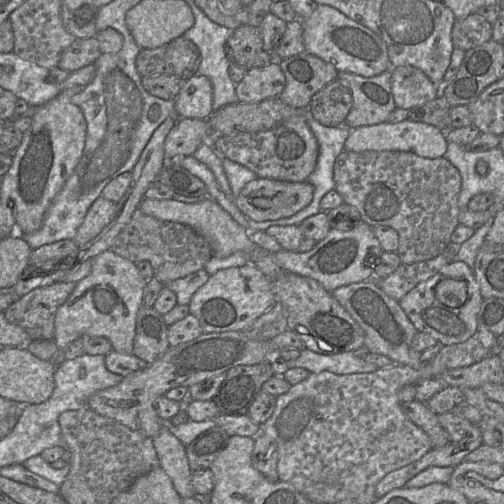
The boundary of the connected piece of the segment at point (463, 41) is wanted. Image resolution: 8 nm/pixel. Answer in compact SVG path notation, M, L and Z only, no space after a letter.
M473 13L456 19L452 28L454 48L468 51L489 40L492 40L492 24L482 16Z

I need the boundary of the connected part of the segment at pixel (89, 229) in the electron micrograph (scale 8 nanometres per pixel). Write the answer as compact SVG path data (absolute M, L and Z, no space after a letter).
M98 197L90 206L79 226L74 241L81 246L96 237L111 221L116 203L103 197Z

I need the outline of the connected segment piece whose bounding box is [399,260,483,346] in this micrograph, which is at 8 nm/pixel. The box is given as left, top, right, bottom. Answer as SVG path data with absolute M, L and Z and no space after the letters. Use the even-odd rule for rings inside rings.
M452 260L442 267L434 276L420 282L399 301L399 305L418 332L431 335L439 343L445 345L467 341L478 330L478 313L483 302L480 287L473 270L463 261ZM453 278L464 281L467 286L467 300L458 308L450 308L442 304L435 296L435 287L443 279Z

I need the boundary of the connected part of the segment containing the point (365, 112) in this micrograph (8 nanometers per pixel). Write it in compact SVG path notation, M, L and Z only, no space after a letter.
M391 69L374 77L339 73L339 81L351 91L353 106L344 125L355 129L386 122L396 108L391 91Z

